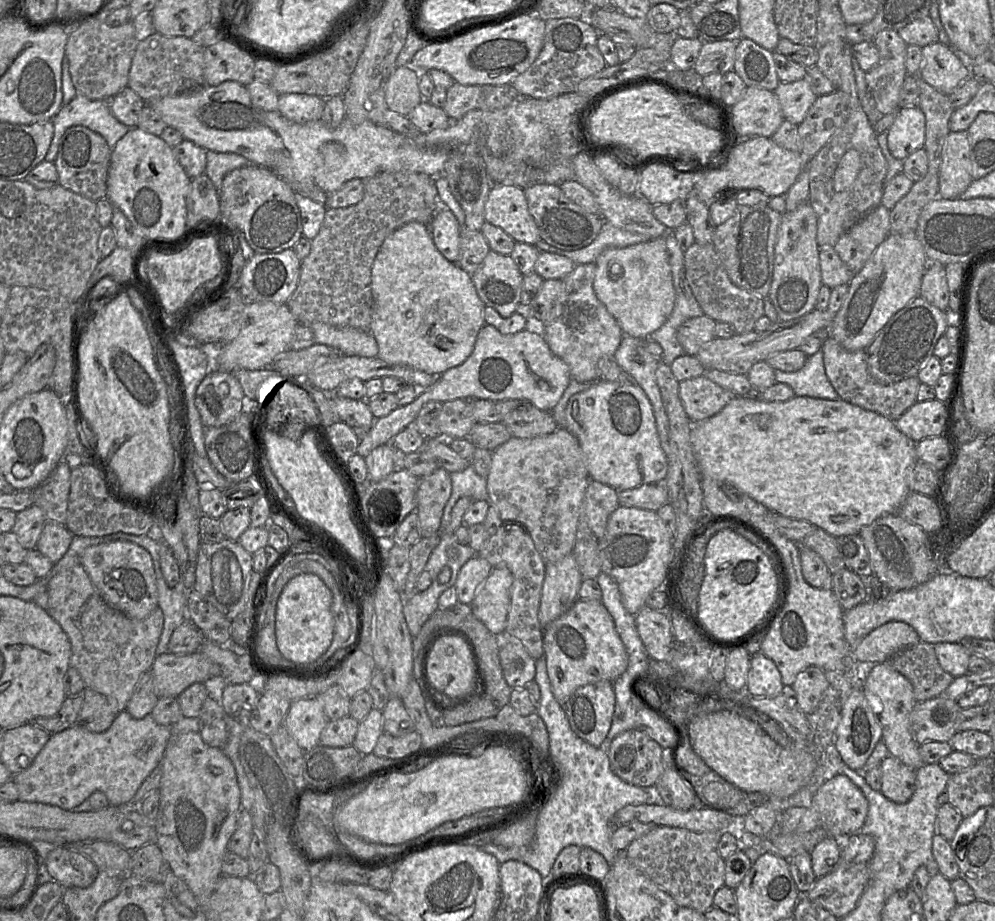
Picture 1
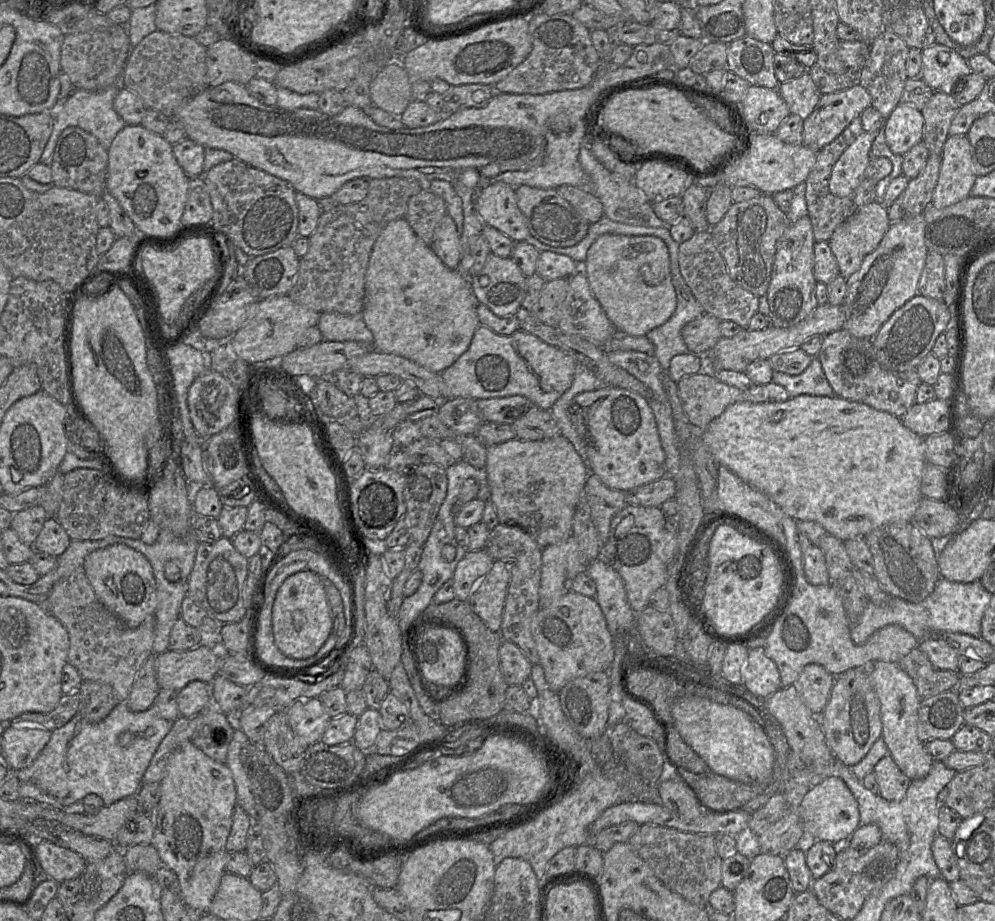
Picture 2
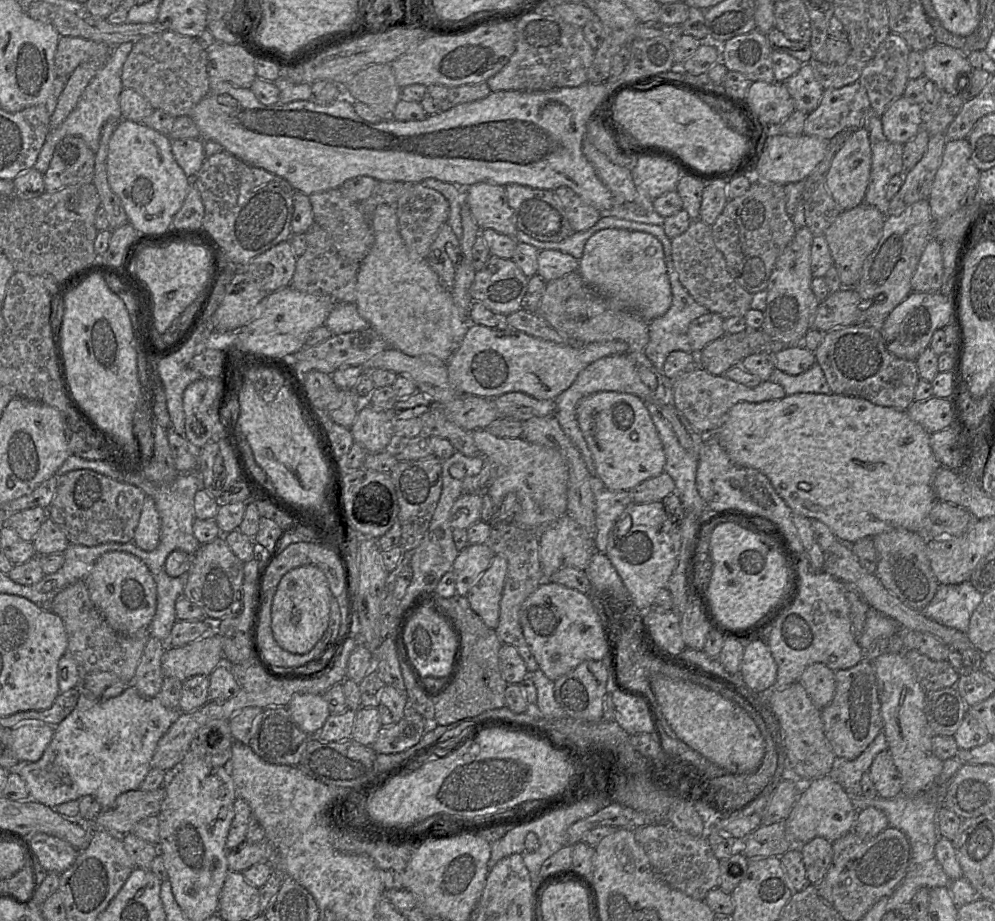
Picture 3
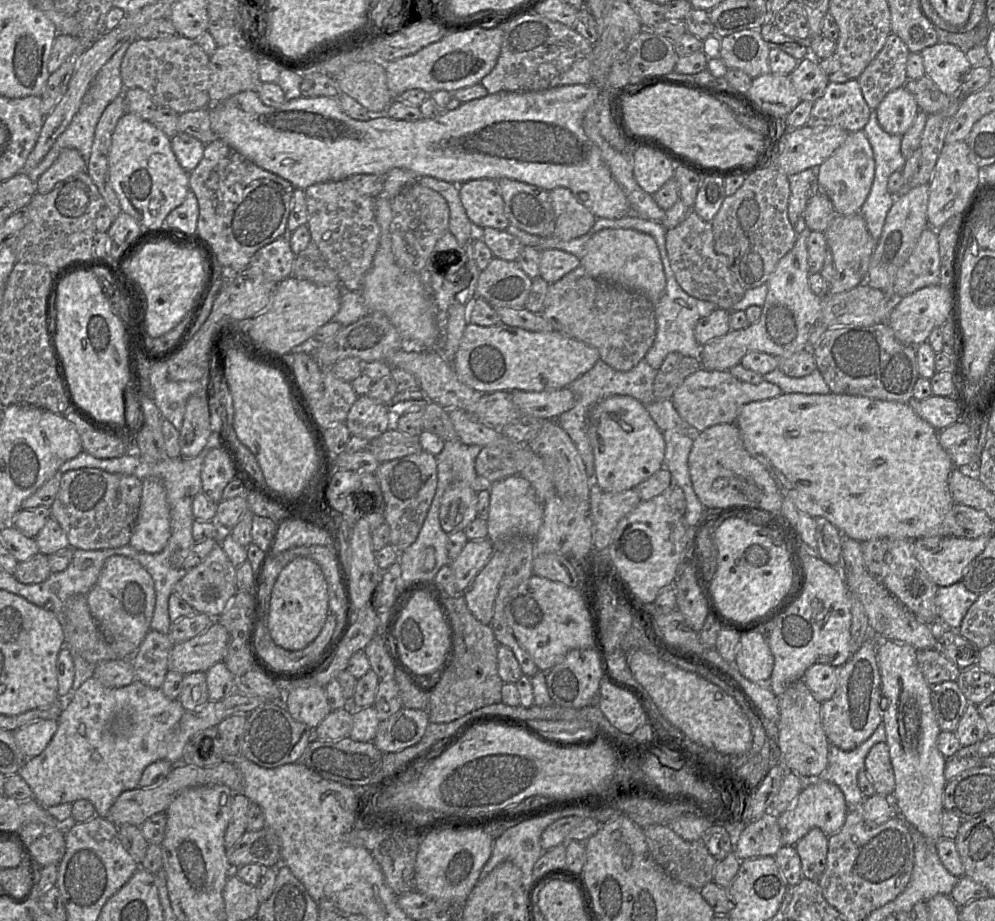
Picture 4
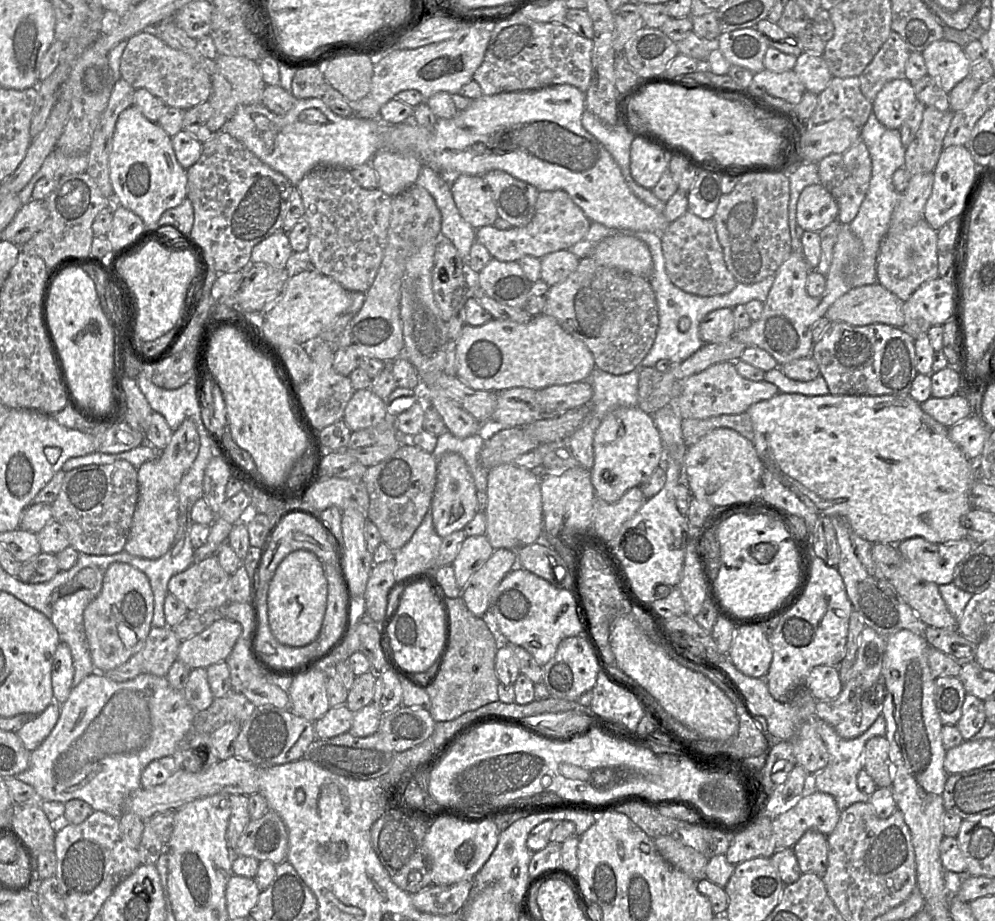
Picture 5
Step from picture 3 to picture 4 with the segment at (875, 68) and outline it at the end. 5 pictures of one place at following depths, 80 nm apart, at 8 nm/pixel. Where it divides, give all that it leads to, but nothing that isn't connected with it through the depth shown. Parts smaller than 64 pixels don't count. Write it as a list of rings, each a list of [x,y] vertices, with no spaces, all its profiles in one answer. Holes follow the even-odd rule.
[[[890,33],[883,48],[858,77],[862,95],[871,110],[876,110],[890,91],[906,84],[909,54],[906,44]]]

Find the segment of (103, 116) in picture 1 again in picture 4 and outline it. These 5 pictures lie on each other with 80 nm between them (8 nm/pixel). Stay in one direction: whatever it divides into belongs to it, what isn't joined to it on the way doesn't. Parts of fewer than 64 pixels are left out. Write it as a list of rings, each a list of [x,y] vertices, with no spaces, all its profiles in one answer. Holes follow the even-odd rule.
[[[126,41],[122,44],[121,47],[101,67],[88,91],[82,98],[79,110],[74,115],[71,123],[57,138],[43,160],[28,172],[28,176],[32,182],[37,183],[39,177],[54,163],[61,151],[66,148],[76,149],[83,159],[88,161],[92,150],[95,129],[102,113],[117,96],[124,93],[125,87],[121,79],[121,63],[130,43],[131,41]]]

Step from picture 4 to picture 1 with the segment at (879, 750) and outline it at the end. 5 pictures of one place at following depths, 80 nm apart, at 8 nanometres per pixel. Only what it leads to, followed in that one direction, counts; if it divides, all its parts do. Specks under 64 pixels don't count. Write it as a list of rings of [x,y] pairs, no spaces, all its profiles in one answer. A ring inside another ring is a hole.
[[[887,756],[880,764],[881,793],[898,804],[908,802],[916,789],[916,771],[894,756]]]

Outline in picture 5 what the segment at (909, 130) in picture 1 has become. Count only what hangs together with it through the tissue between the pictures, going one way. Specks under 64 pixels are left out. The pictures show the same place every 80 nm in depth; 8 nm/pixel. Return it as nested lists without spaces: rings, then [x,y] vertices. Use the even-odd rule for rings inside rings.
[[[906,78],[887,82],[872,101],[872,112],[889,129],[899,129],[910,116],[917,98]]]

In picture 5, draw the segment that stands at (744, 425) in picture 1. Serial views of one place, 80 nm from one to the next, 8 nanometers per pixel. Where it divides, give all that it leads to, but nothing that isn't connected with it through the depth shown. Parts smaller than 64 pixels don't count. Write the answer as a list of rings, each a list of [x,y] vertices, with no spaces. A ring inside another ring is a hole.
[[[779,392],[768,400],[751,405],[746,412],[753,425],[752,443],[765,467],[819,516],[844,518],[855,534],[871,544],[897,545],[914,537],[922,537],[931,543],[959,541],[967,538],[967,531],[961,524],[961,518],[972,509],[969,493],[972,484],[978,479],[977,472],[973,462],[966,458],[962,450],[949,438],[949,428],[926,414],[920,404],[909,395],[832,395],[829,393],[807,396]]]

